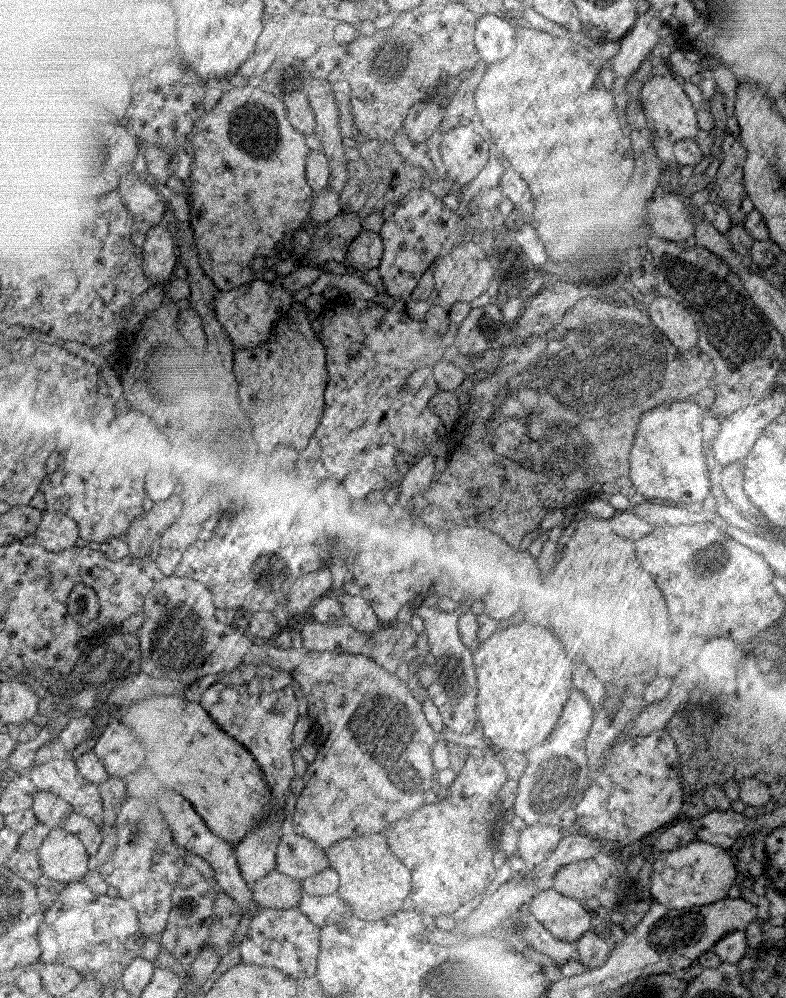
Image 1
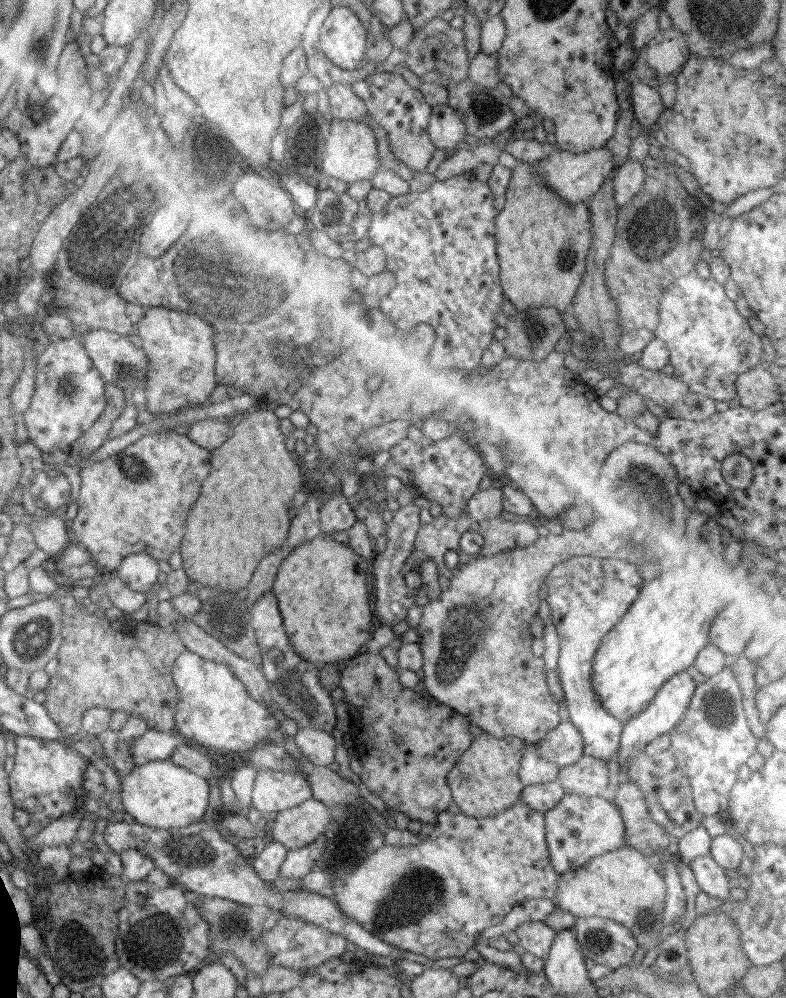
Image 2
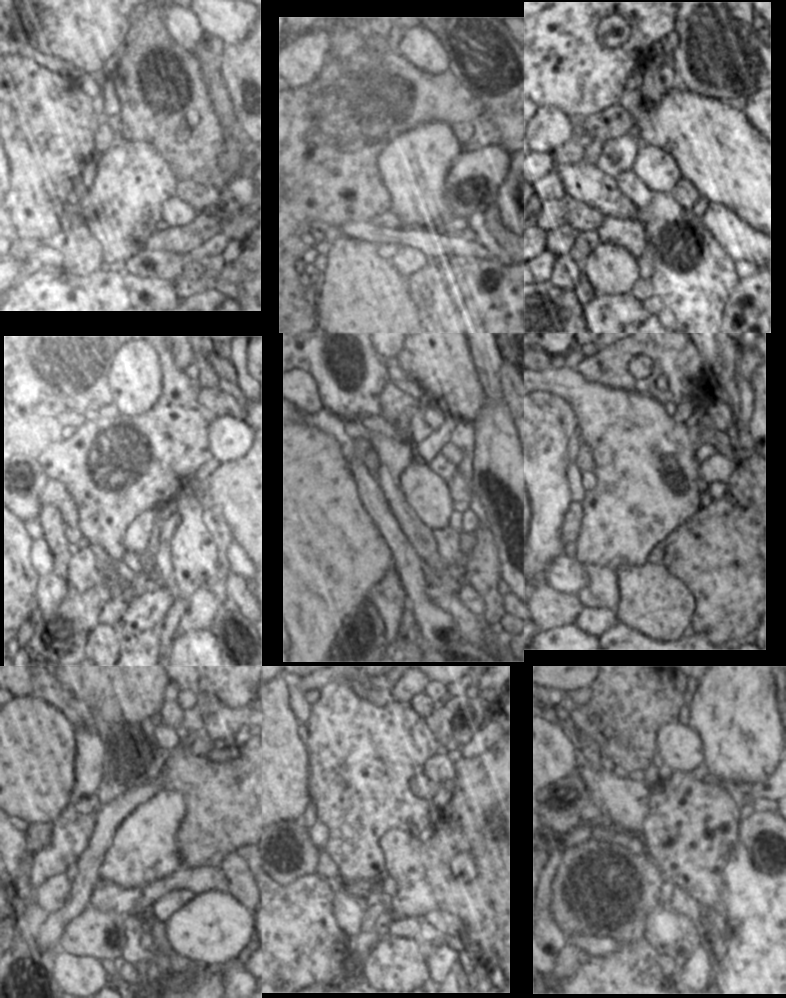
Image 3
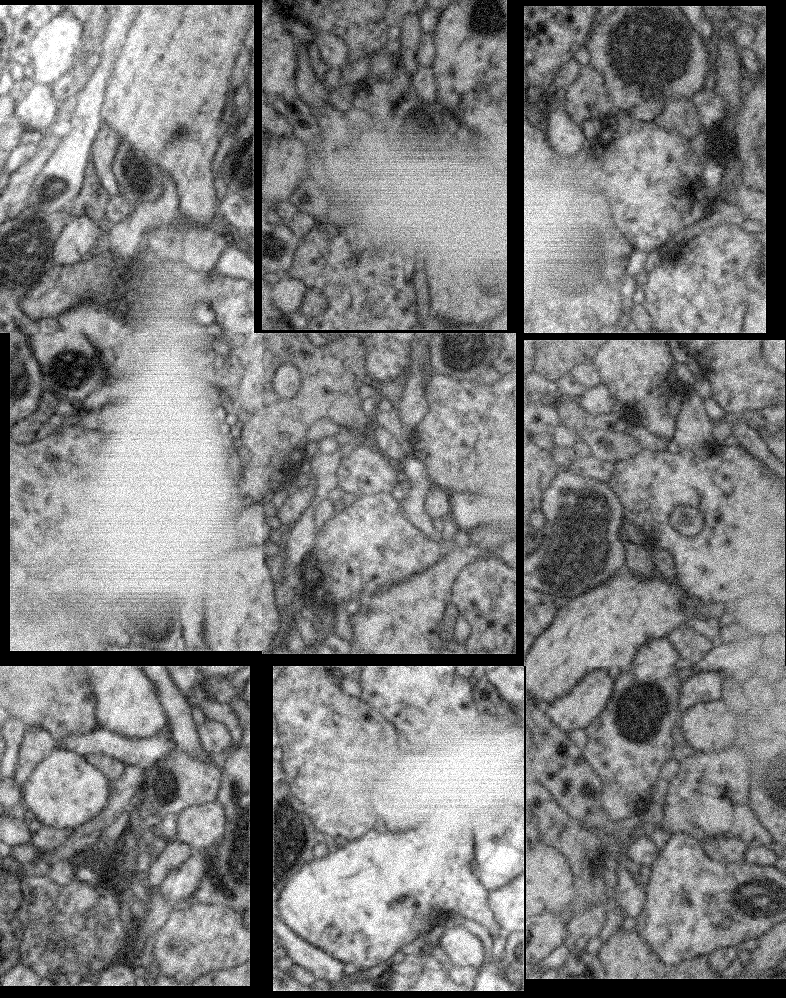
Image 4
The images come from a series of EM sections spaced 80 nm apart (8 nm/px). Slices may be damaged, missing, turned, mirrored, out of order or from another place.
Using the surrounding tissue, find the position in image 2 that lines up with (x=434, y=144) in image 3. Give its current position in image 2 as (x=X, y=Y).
(x=163, y=322)

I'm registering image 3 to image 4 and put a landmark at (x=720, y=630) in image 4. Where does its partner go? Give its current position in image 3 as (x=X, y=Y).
(x=586, y=148)

